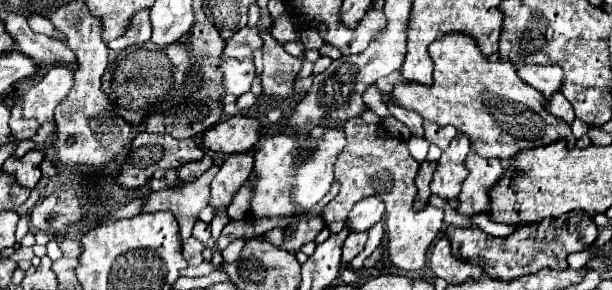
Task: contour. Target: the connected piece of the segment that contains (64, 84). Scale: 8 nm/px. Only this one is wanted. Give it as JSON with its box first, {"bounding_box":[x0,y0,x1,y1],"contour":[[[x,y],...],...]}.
{"bounding_box":[23,66,73,124],"contour":[[[51,66],[47,74],[23,96],[23,118],[35,118],[39,124],[53,120],[55,106],[69,94],[73,86],[73,68]]]}

